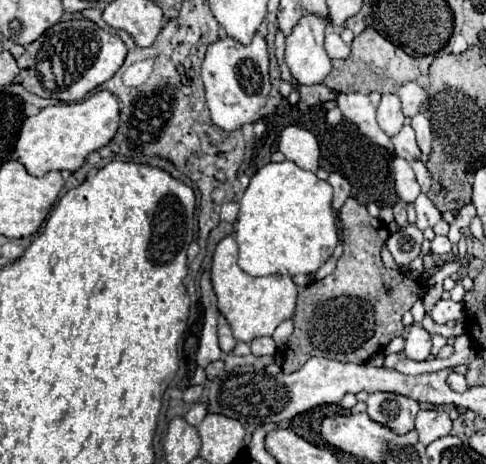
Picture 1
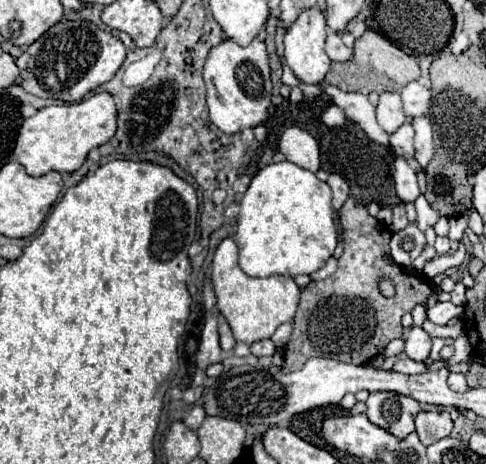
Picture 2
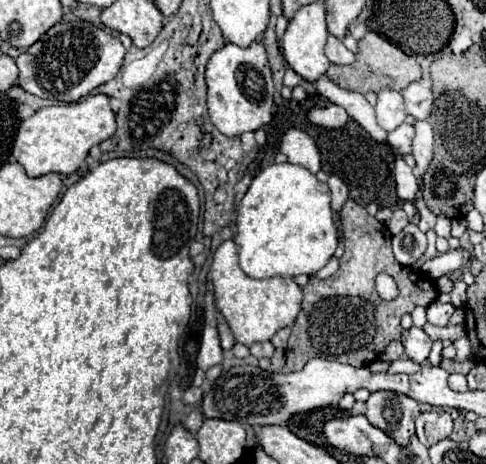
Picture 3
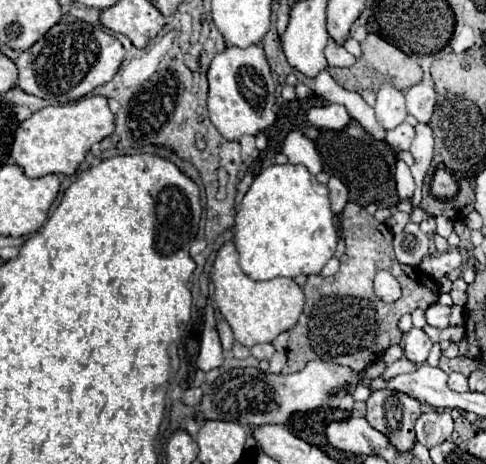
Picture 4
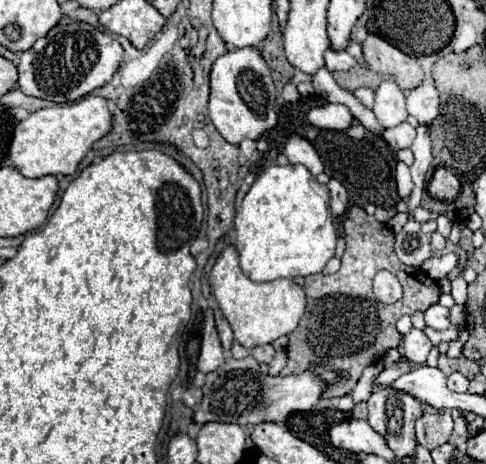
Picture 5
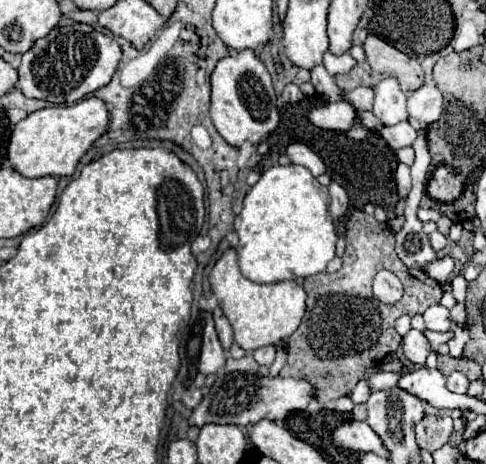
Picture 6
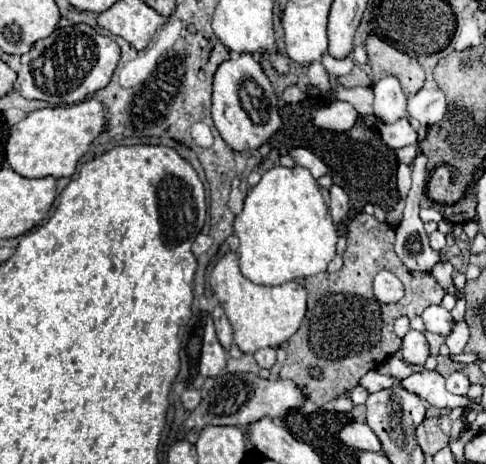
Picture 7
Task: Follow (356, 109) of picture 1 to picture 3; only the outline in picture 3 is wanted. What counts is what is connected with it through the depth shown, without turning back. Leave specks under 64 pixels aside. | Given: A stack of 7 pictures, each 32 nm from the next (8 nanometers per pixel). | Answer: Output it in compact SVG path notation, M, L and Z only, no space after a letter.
M322 76L316 84L316 90L320 92L320 96L328 98L332 104L338 104L342 106L348 116L352 120L356 120L372 140L376 142L386 142L386 132L378 126L376 122L376 116L374 116L374 108L368 104L368 100L358 94L358 92L348 92L348 90L342 90L340 86L336 86L332 80L328 80L328 76Z

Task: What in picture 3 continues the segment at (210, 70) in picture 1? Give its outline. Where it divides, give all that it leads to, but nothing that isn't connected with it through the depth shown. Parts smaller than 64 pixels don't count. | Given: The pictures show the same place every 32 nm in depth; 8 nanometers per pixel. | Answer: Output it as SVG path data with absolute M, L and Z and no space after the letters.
M260 40L252 42L248 48L236 44L224 44L218 48L206 64L206 86L208 86L208 112L212 124L226 136L240 136L244 132L254 132L272 120L272 94L274 84L270 76L270 66L266 50Z

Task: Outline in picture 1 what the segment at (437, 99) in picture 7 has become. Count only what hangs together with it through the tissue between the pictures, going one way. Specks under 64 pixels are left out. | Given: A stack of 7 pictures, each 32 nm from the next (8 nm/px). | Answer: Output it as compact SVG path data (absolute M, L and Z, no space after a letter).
M418 82L402 84L396 94L398 94L400 102L402 102L404 116L410 116L410 118L422 108L422 102L426 100L426 92L422 90L422 86Z

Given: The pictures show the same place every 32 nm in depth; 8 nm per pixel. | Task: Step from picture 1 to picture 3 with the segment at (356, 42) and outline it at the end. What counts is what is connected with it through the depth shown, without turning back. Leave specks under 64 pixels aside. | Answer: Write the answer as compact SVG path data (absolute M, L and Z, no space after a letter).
M366 32L362 40L358 40L358 54L356 60L348 66L338 66L332 64L328 74L326 74L334 84L342 86L344 90L352 90L352 92L380 92L382 88L396 88L402 90L406 88L410 82L420 80L420 64L416 62L414 56L404 54L400 48L396 48L394 44L390 44L388 40L384 40L382 36L378 36L376 32Z

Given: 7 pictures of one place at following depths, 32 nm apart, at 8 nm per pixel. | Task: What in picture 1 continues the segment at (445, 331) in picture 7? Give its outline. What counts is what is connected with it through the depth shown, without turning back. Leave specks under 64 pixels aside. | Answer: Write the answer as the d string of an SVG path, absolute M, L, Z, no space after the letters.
M440 300L434 306L434 310L432 310L430 316L438 324L446 324L450 320L456 320L456 322L464 322L466 320L464 304L462 302L454 302L454 300Z

